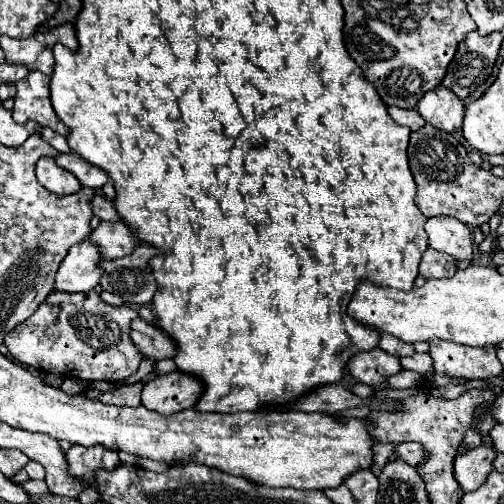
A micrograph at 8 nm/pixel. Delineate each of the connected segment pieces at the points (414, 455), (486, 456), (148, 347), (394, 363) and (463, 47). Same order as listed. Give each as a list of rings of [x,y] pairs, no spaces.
[[[400,443],[396,451],[398,451],[400,459],[404,459],[406,463],[416,465],[416,467],[420,463],[424,463],[424,459],[428,457],[428,451],[420,443]]]
[[[480,445],[454,459],[454,477],[464,493],[480,487],[480,483],[492,471],[494,457],[496,451],[490,445]]]
[[[136,319],[132,323],[130,339],[138,347],[142,359],[160,361],[160,359],[170,359],[172,353],[176,353],[176,347],[168,339],[168,335],[160,333],[154,325],[150,325],[142,319]]]
[[[376,347],[372,351],[356,353],[348,361],[348,371],[352,377],[356,377],[360,383],[366,383],[370,387],[378,387],[388,381],[388,377],[402,371],[400,357],[386,353],[384,349]]]
[[[478,31],[468,33],[466,39],[458,45],[458,51],[448,65],[442,85],[456,93],[458,99],[466,99],[492,73],[500,45],[500,33],[490,33],[488,37],[480,37]]]

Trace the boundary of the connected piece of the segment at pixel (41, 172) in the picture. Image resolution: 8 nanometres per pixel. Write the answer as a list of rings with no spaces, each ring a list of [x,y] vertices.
[[[42,157],[36,163],[36,177],[42,187],[46,187],[50,193],[56,193],[56,195],[70,195],[82,187],[80,181],[72,177],[72,173],[60,169],[56,161],[50,157]]]

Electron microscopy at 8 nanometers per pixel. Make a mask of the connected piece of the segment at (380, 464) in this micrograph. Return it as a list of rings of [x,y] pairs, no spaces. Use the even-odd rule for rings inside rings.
[[[377,443],[374,445],[374,467],[372,468],[372,471],[376,477],[382,472],[382,469],[389,461],[389,457],[395,452],[395,448],[395,443]]]

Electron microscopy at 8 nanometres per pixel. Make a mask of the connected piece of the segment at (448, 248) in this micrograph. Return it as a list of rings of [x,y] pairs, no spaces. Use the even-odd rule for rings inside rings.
[[[432,217],[426,221],[430,247],[452,255],[456,261],[474,259],[474,239],[468,225],[454,221],[454,217]]]

